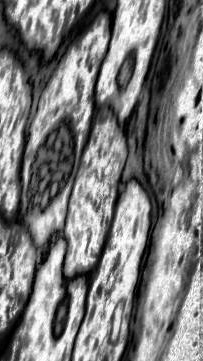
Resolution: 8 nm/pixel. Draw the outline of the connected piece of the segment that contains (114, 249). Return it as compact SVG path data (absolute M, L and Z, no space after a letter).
M129 180L125 184L125 188L119 192L119 198L117 198L117 204L115 204L115 216L113 216L113 222L111 222L111 230L109 230L109 236L107 236L107 242L105 242L105 248L103 248L103 254L101 254L101 260L97 264L97 270L91 274L91 278L95 274L105 274L105 286L103 286L103 298L105 296L111 296L111 302L117 304L117 302L123 302L125 304L125 316L123 316L123 332L129 330L129 318L131 318L131 312L133 312L133 304L135 304L135 292L137 292L137 284L139 284L139 270L141 270L141 260L143 260L143 254L145 254L145 248L147 248L147 240L149 240L149 228L151 228L152 204L149 200L149 194L143 190L143 186L137 182L137 180Z

